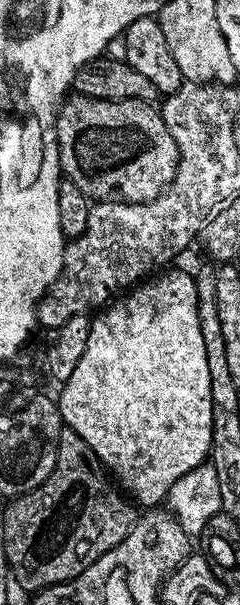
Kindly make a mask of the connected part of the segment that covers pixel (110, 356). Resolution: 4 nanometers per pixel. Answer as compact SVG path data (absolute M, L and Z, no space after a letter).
M172 270L161 271L159 274L137 283L131 291L121 295L119 299L109 303L103 311L96 314L101 314L101 316L93 315L91 317L92 325L90 326L90 338L86 338L86 350L82 353L82 359L74 369L74 374L70 374L70 378L63 381L61 388L64 389L61 390L60 396L58 395L61 421L67 427L73 428L84 439L86 446L90 446L90 450L94 450L94 454L100 459L101 464L118 481L119 487L137 505L148 504L144 506L163 505L168 499L168 491L172 489L174 482L178 482L178 478L182 478L184 474L190 474L190 470L194 470L199 464L205 463L212 451L210 366L206 366L206 342L202 342L202 326L198 322L198 290L191 271L189 273L168 271Z

